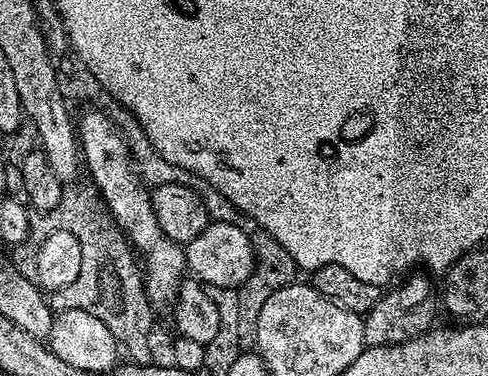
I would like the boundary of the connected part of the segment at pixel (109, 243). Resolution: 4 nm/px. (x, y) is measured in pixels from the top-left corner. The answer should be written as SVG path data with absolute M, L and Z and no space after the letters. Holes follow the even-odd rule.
M80 183L69 185L63 191L62 198L56 208L45 213L31 213L31 235L36 238L43 238L54 231L71 233L76 240L80 241L80 268L83 272L90 270L90 254L96 258L99 256L101 249L106 252L111 262L115 264L114 268L118 274L120 308L114 308L110 313L105 313L103 320L107 324L107 328L112 332L113 338L121 347L125 348L126 338L122 338L122 330L130 330L130 334L153 333L155 319L152 313L154 313L154 308L150 305L150 301L147 300L141 267L137 261L134 261L134 252L125 234L117 226L109 226L110 228L100 228L98 226L98 220L107 217L106 206L103 204L98 190L92 184L84 186ZM142 326L146 326L146 330L142 330Z

